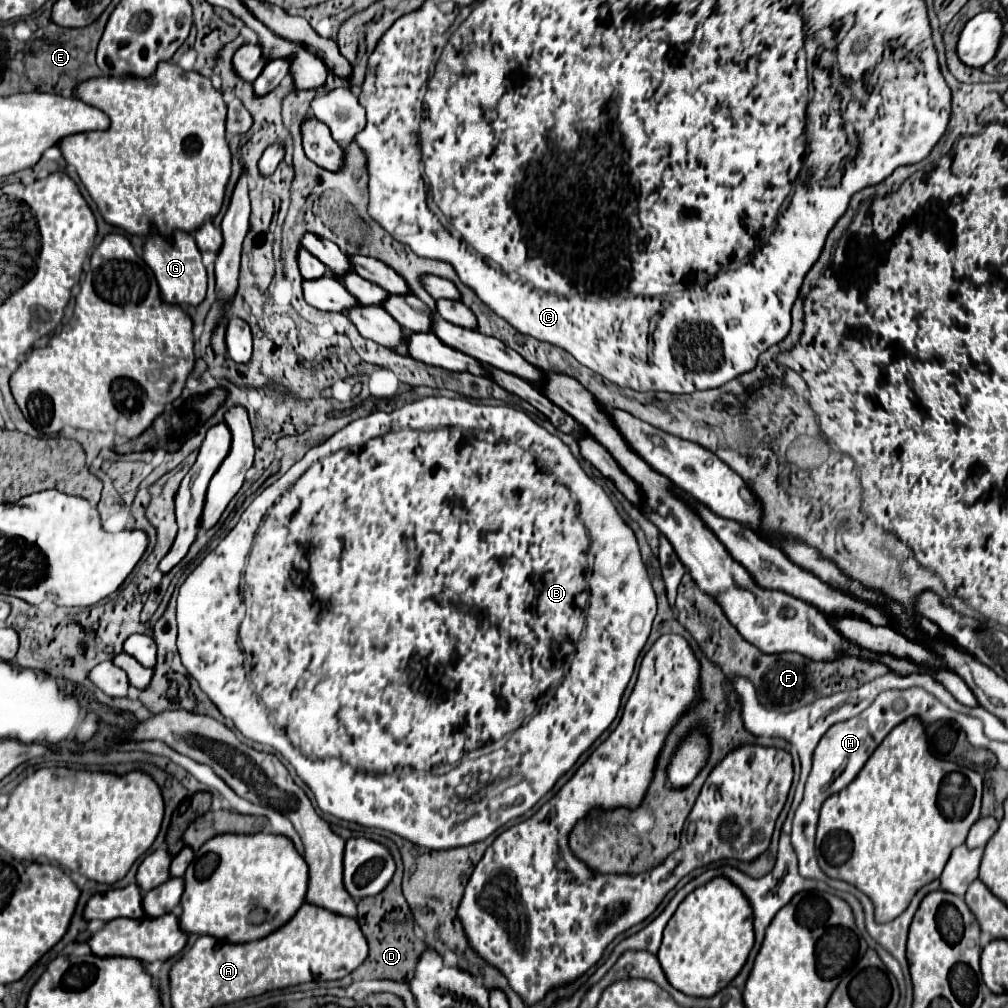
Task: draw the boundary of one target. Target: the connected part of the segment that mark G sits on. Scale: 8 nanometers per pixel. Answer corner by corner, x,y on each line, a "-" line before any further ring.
175,232
173,242
167,242
163,236
159,234
151,234
145,242
145,254
143,260
147,262
147,266
153,270
155,280
159,284
159,292
161,292
161,300
167,304
189,304
189,306
197,306
205,300
205,292
207,292
207,272
205,266
201,262
201,252
197,250
195,238
187,232

